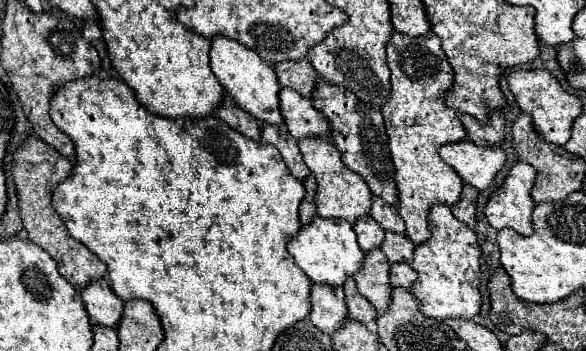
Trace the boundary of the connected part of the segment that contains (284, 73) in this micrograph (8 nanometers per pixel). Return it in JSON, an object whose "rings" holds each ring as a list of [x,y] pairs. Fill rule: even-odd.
{"rings":[[[305,58],[299,62],[277,62],[273,68],[277,72],[281,86],[289,86],[297,90],[301,96],[311,98],[311,92],[317,80],[317,72]]]}

